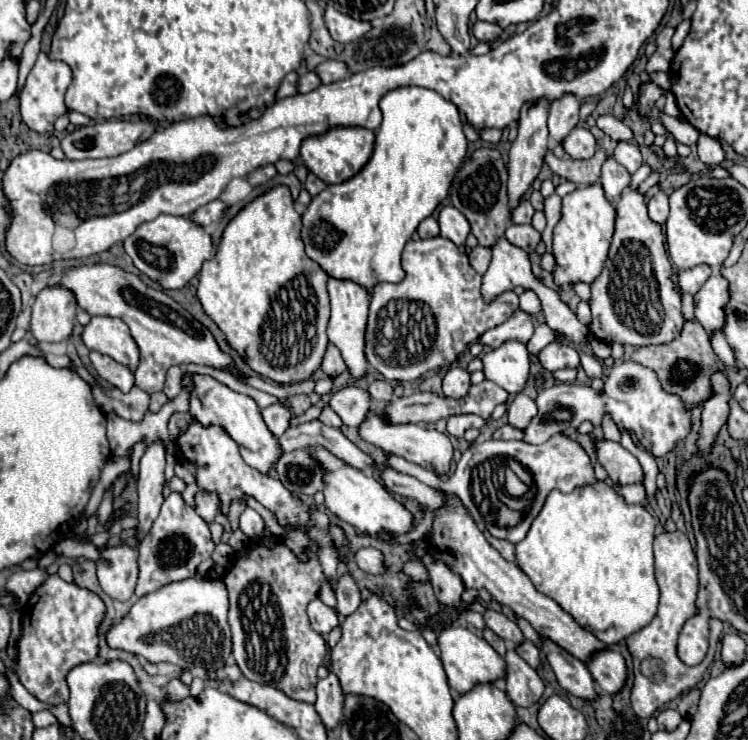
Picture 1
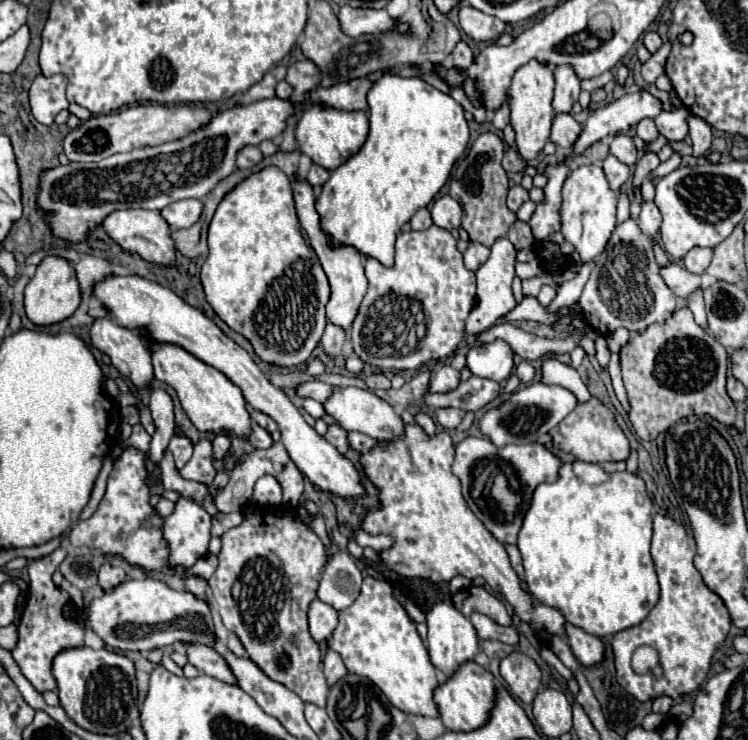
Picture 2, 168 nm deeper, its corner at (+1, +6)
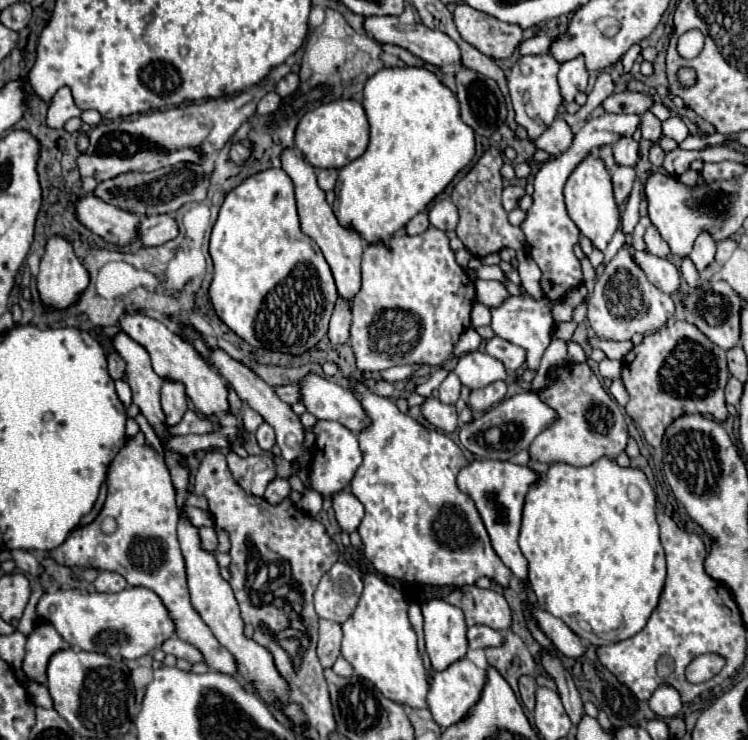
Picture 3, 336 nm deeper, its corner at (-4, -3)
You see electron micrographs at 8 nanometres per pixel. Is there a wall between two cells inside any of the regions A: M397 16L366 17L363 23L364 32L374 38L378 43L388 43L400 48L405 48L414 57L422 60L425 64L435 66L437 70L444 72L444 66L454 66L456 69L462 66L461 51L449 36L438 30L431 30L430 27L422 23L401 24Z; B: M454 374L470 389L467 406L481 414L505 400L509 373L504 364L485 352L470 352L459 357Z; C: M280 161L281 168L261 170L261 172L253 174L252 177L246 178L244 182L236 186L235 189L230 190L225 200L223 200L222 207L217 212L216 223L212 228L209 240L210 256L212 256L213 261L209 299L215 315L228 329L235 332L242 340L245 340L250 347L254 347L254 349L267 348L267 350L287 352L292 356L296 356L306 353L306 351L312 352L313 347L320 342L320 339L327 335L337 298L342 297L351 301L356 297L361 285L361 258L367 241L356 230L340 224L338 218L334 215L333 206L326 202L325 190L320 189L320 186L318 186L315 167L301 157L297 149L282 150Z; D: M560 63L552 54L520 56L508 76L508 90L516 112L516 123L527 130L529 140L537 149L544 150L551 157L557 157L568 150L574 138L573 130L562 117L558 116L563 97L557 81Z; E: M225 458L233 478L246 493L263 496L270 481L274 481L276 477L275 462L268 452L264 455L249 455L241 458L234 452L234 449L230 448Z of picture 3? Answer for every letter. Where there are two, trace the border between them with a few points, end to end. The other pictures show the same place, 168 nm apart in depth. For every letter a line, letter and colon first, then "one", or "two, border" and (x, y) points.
A: one
B: two, border (507, 381), (499, 379), (470, 391)
C: two, border (281, 167), (294, 188), (300, 228), (319, 247), (329, 265), (339, 296)
D: two, border (558, 116), (540, 135), (532, 140)
E: one

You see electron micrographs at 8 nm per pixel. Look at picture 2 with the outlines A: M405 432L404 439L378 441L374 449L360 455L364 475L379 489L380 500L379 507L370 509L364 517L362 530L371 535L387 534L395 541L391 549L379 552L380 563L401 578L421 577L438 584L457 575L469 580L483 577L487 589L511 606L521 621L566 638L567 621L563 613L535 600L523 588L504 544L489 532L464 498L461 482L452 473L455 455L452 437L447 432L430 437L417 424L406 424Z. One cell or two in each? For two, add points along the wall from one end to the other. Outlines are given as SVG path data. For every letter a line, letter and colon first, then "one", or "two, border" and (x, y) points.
A: one

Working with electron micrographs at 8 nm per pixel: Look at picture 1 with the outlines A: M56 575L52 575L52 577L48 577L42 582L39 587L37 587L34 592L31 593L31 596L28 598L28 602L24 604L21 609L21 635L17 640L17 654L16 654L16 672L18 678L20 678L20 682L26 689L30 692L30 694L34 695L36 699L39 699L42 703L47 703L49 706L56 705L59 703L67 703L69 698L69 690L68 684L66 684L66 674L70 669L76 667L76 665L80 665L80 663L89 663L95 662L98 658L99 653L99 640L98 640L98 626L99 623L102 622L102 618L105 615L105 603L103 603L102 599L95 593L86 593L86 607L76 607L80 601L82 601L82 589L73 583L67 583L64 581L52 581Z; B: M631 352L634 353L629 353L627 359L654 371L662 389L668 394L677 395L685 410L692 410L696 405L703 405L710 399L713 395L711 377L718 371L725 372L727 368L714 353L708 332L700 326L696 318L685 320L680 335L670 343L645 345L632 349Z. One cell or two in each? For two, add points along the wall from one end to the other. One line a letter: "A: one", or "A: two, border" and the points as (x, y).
A: one
B: one

